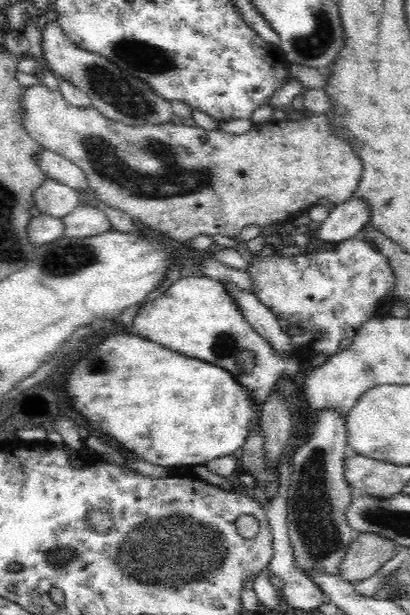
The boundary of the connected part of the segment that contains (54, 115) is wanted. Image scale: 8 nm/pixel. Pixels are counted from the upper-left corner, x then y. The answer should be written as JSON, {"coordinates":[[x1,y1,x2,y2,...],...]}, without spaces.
{"coordinates":[[35,85,25,88,24,96,22,96,22,105,24,105,24,112,22,112,22,125,24,131,28,131,28,135,34,138,36,142,40,143,44,148,51,150,65,156,70,162,77,164,87,176,90,188,93,188,95,197,102,202,106,202,108,206,122,210,128,213,137,223,142,223,156,232,162,232,176,241,186,241,198,236,198,234,205,234,213,236,215,234,222,234,230,238,239,236,240,231,249,225,258,225,260,227,260,234,264,230,268,230,269,226,277,226,279,223,286,223,300,217,301,212,318,204,320,198,328,198,335,206,346,202,353,197,354,191,358,186,360,174,362,174,362,162,360,158,352,152,352,148,338,138,336,134,332,134,330,124,328,124,328,117,326,114,319,116,311,116,305,112,305,117,295,121,286,119,285,121,270,121,262,125,256,124,252,130,244,134,230,134,217,130,205,130,202,127,196,126,194,123,185,122,184,124,154,124,154,126,130,126,123,122,110,120,103,114,100,114,94,107,80,108,72,106,67,103,67,100,61,95,59,91,50,90,44,85]]}

